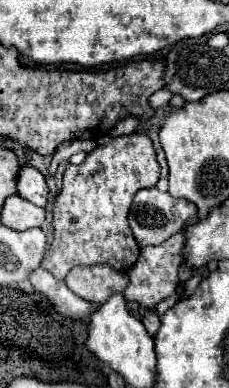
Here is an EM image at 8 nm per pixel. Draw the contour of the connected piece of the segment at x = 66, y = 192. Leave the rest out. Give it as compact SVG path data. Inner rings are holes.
M146 133L100 137L84 163L68 165L64 171L62 193L54 201L54 241L42 259L42 267L56 279L64 279L76 265L108 265L116 271L128 271L136 263L140 247L126 217L136 191L154 187L158 179L156 151Z

